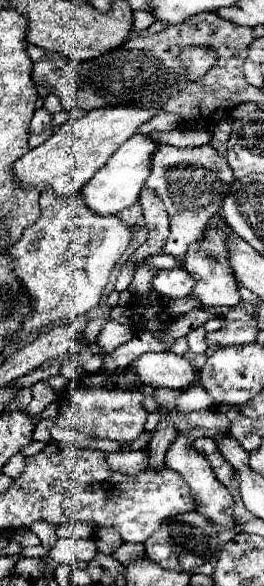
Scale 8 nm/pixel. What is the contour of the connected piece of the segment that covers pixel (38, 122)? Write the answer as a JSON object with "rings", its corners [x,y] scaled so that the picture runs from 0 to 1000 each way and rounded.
{"rings":[[[148,186],[140,196],[125,196],[125,206],[117,206],[117,220],[110,227],[155,227],[170,217],[193,217],[193,193],[178,193],[170,186]]]}

